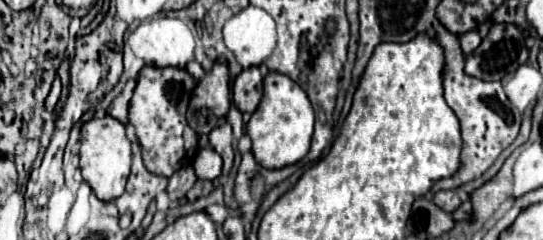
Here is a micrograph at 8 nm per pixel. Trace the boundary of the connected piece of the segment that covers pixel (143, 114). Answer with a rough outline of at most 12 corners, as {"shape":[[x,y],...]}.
{"shape":[[147,65],[129,103],[143,163],[171,177],[199,135],[185,119],[197,81]]}

